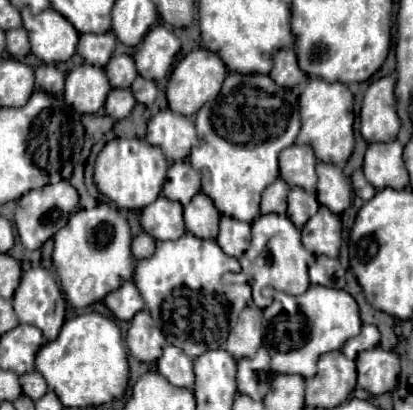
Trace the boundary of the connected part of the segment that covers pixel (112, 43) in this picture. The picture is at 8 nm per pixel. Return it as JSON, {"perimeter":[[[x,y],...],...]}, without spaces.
{"perimeter":[[[106,31],[102,35],[86,33],[86,35],[80,35],[78,55],[82,55],[90,65],[104,67],[112,57],[114,47],[116,47],[116,35],[112,31]]]}

